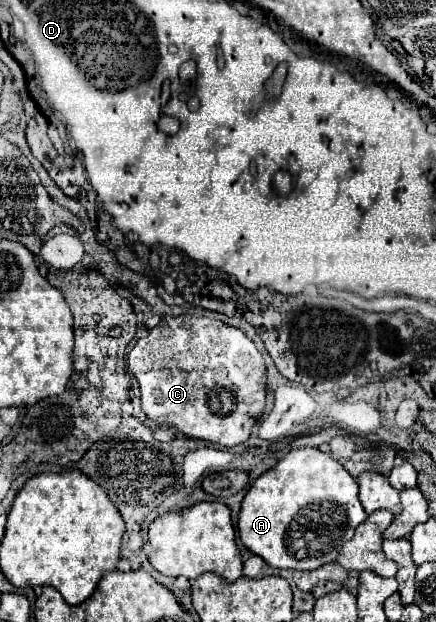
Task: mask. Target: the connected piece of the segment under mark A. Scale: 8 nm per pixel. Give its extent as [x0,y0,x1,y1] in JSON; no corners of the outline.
[238,448,368,570]

